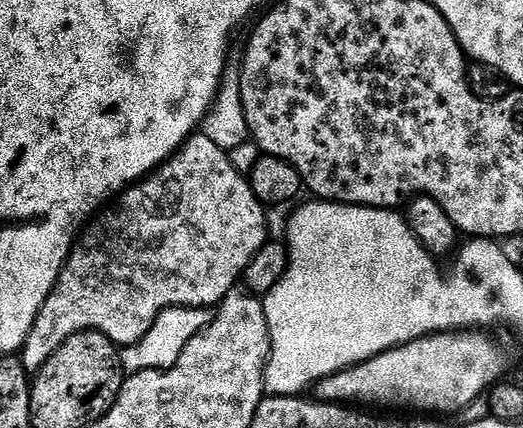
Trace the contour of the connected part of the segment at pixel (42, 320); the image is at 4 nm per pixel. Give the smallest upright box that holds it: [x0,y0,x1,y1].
[19,134,270,374]

